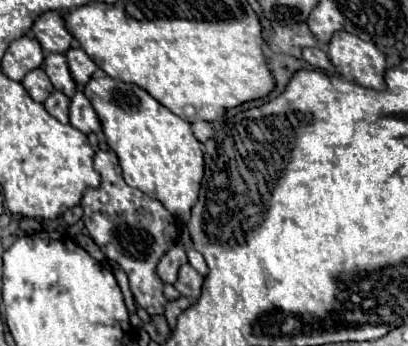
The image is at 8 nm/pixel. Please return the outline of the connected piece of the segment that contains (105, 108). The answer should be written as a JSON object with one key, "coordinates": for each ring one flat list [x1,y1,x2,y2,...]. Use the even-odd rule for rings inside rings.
{"coordinates":[[109,76,89,80,83,92,99,116,105,142,109,144,109,148,117,154,121,162,125,182,131,188,137,188,145,192,147,196,153,196,155,200,159,200,179,222,189,222,191,208,197,202,199,186,203,180,203,150,201,150,199,140,191,132,191,124,179,118,177,114,173,114,171,110,167,110,161,102,157,102,143,88,135,84,125,84,121,80,113,80]]}

